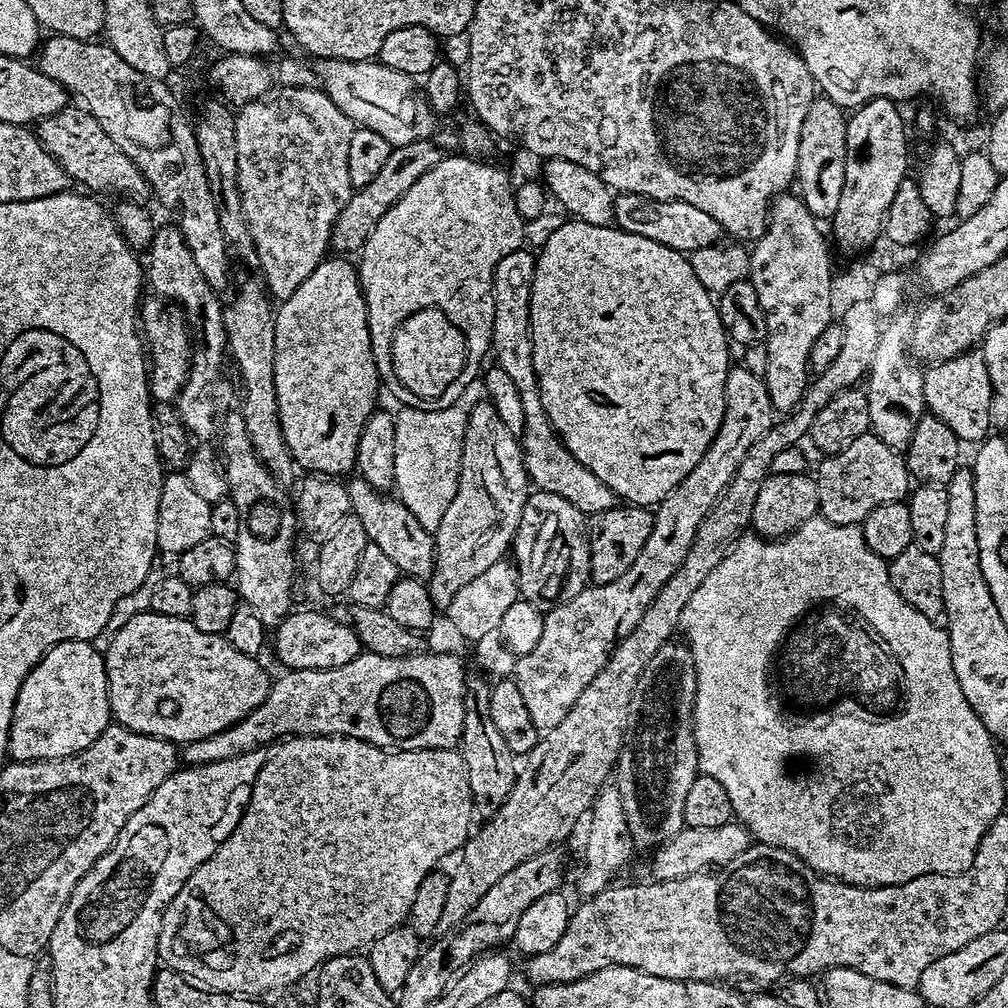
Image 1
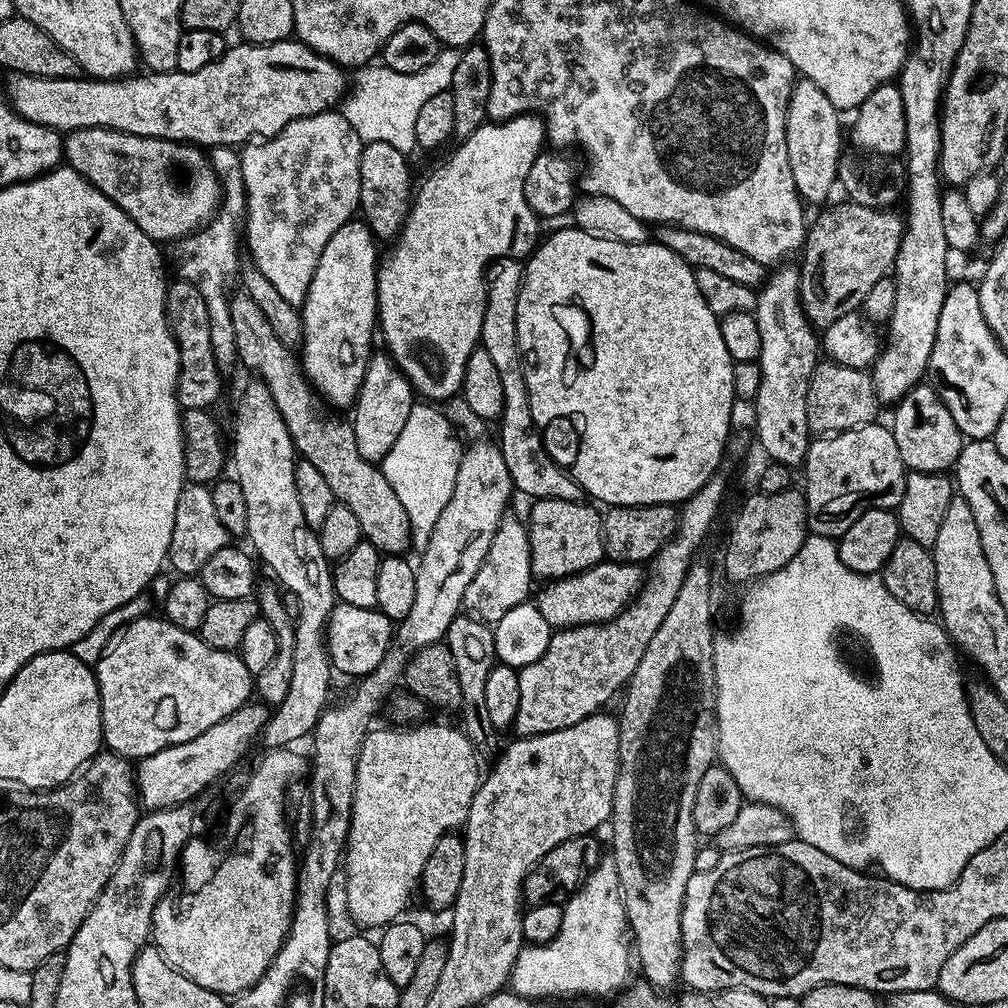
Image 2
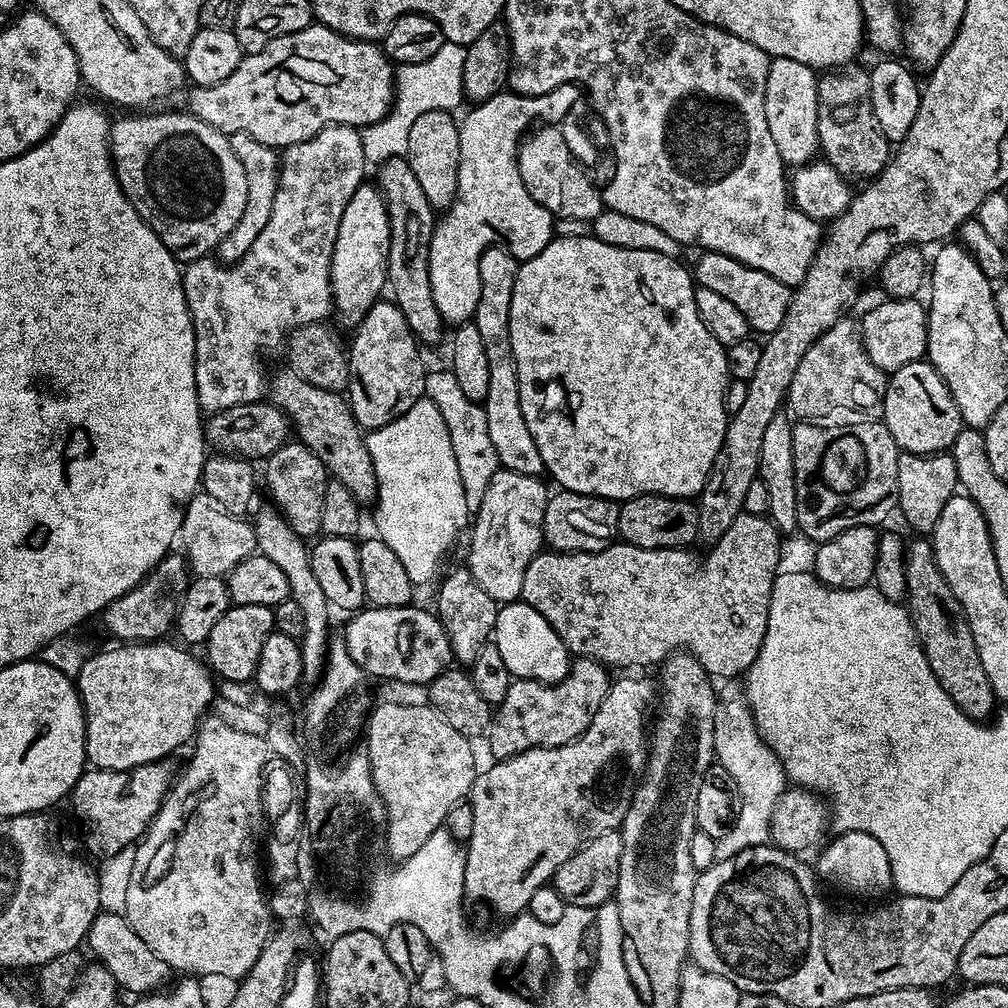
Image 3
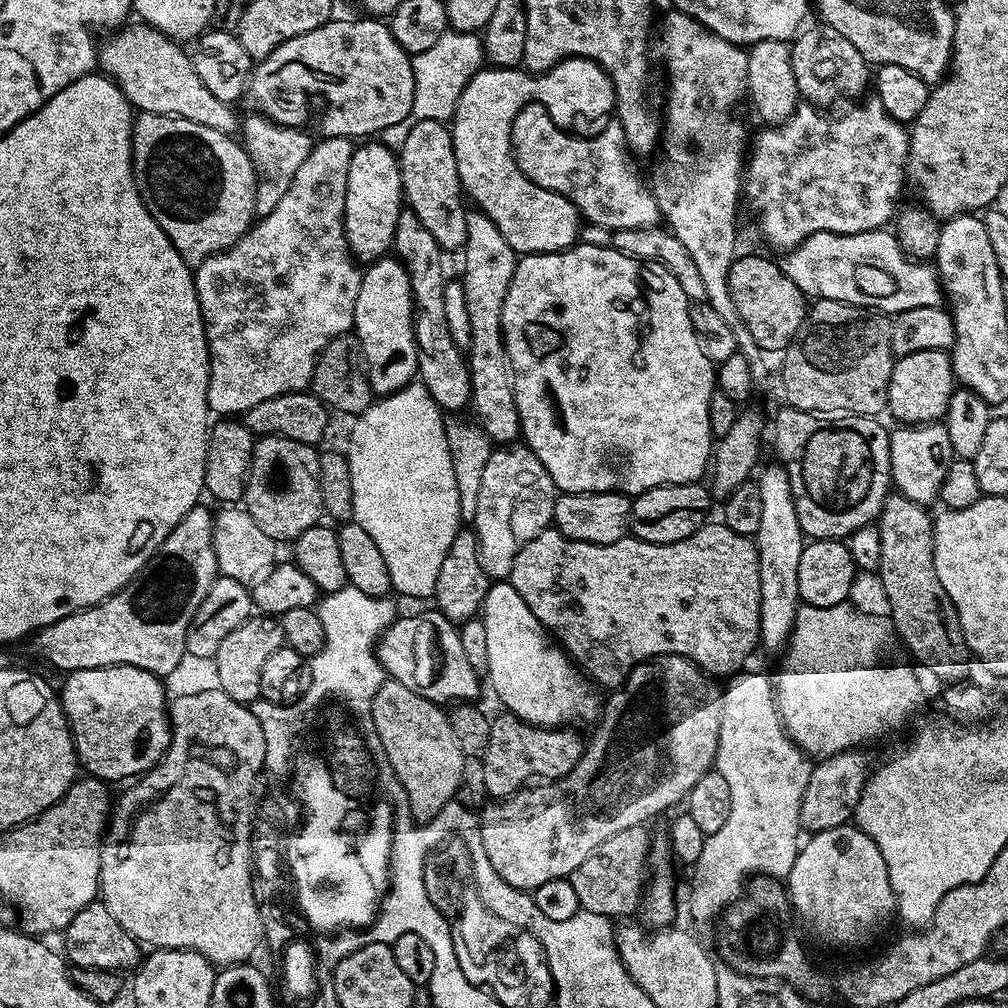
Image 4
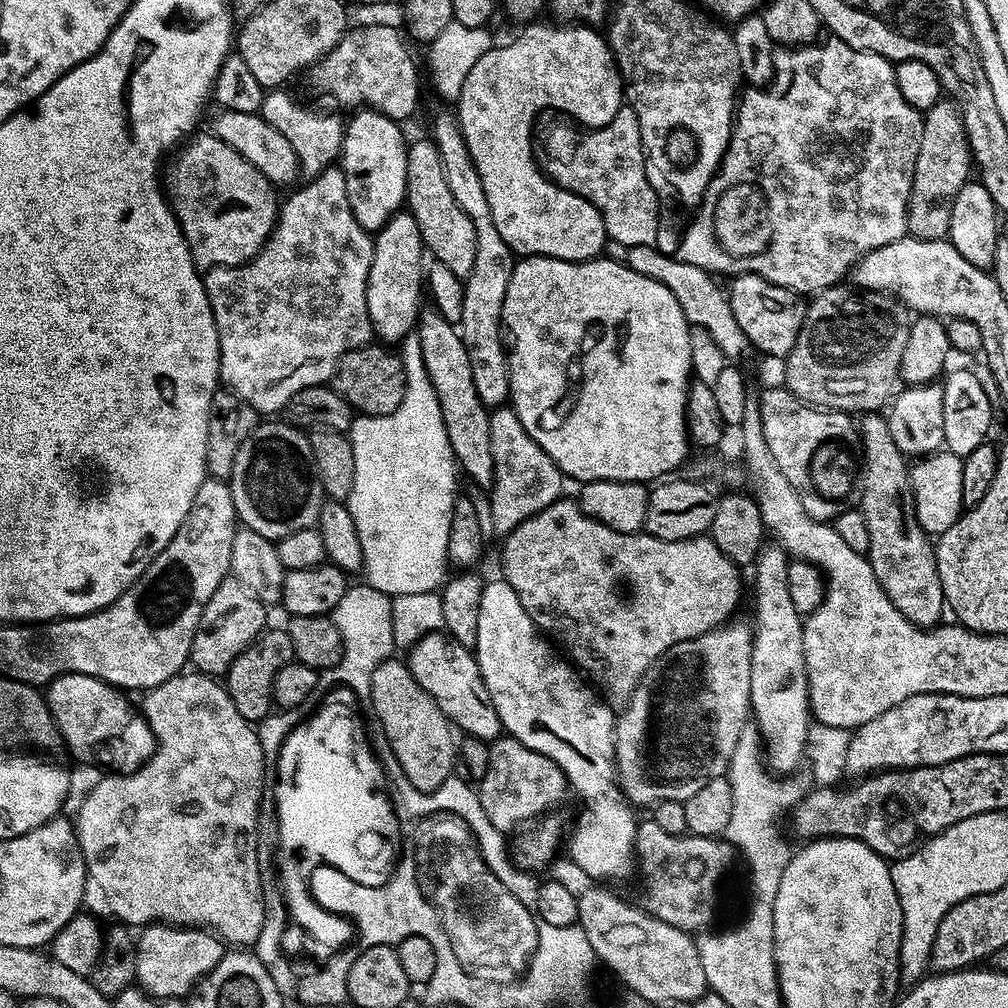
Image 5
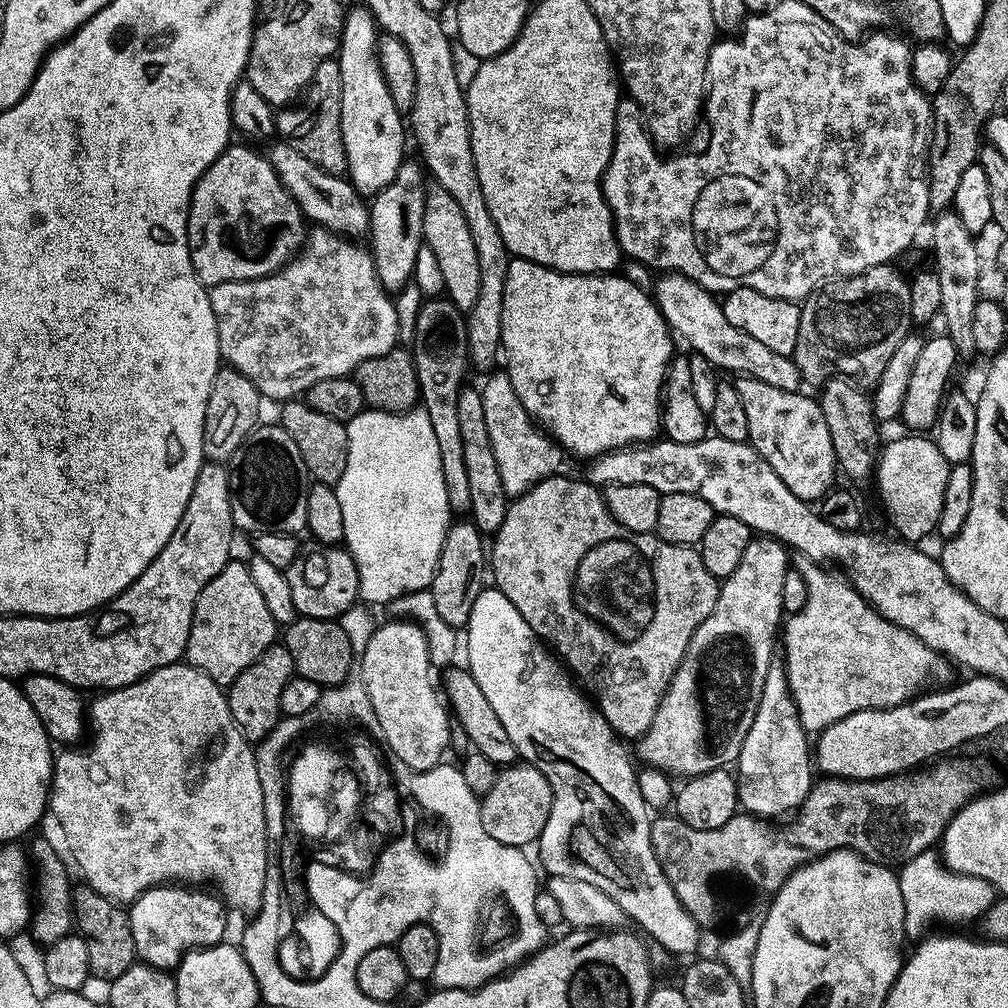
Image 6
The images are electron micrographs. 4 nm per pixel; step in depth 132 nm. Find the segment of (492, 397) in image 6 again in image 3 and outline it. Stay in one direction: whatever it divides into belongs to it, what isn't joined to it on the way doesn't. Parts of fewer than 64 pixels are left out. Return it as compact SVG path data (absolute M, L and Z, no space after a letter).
M500 468L490 478L481 508L475 512L471 521L472 537L468 540L466 567L474 582L478 582L478 586L482 586L482 590L486 590L486 594L490 594L497 605L520 600L526 566L530 566L532 559L542 551L544 511L550 495L550 489L544 482L538 476Z

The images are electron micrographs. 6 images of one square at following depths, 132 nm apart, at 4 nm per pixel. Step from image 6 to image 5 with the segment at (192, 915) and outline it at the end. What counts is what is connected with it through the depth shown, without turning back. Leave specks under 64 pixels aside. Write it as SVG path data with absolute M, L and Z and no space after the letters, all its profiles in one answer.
M149 924L136 940L136 979L141 990L155 1000L179 1000L192 989L218 962L222 962L226 945L206 928L182 928L171 924Z

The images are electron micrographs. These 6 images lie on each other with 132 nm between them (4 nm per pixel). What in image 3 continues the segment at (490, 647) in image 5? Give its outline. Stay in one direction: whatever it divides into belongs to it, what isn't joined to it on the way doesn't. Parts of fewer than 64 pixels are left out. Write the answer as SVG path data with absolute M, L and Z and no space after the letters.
M513 602L503 605L496 614L496 630L494 643L506 662L506 670L512 672L513 677L522 680L537 680L543 684L557 684L566 678L570 663L568 647L554 634L550 622L534 610L534 606L523 602Z

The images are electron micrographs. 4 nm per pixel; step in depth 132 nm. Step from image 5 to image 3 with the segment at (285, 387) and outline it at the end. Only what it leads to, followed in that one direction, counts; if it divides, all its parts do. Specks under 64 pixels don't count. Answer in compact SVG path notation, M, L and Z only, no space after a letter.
M332 124L329 128L324 128L318 134L314 134L312 138L306 138L306 142L298 142L294 146L283 149L280 156L280 181L274 194L274 210L270 210L270 222L266 222L262 234L258 234L258 238L254 238L254 246L250 246L250 250L246 250L246 254L242 254L242 258L235 264L227 265L211 255L206 255L198 260L189 260L183 265L184 293L194 326L194 358L196 359L194 382L196 383L198 402L205 413L221 412L230 406L238 406L261 399L266 392L266 376L264 380L264 364L260 361L260 355L270 351L271 348L278 347L279 344L281 347L298 326L319 324L327 321L329 319L327 316L333 315L330 262L334 254L334 238L338 238L338 222L342 222L342 214L346 211L346 202L350 202L350 198L354 198L354 190L358 190L358 186L365 183L366 180L366 176L364 176L366 161L363 156L360 135L361 133L353 125Z

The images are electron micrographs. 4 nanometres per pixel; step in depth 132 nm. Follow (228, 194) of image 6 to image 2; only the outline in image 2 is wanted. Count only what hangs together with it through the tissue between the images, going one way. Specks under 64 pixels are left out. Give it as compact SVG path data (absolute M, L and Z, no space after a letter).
M83 128L77 132L67 133L67 135L63 137L63 142L64 160L66 161L67 167L72 168L79 173L80 176L89 180L98 190L102 190L102 194L106 194L106 198L110 198L110 202L114 202L119 206L119 208L135 222L138 226L138 230L142 230L142 234L146 234L151 240L157 242L165 242L164 240L175 242L180 240L183 236L188 236L192 232L196 232L198 229L204 227L204 225L216 215L220 207L222 199L222 180L212 168L209 153L205 151L203 147L195 144L186 144L182 140L163 140L162 138L146 138L138 134L126 134L125 132L114 130L113 128Z

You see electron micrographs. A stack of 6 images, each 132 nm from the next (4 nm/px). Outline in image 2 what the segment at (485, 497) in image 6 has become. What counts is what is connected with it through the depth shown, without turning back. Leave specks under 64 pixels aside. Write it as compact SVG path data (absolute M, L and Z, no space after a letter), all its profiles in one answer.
M370 141L360 150L360 207L363 219L377 241L395 241L404 228L410 201L414 196L414 180L408 169L409 157L387 142Z

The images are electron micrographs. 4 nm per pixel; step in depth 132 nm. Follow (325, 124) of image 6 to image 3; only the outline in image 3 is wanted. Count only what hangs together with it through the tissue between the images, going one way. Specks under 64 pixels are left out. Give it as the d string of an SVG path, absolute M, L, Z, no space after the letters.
M233 132L228 136L234 154L238 154L238 162L242 162L242 170L246 170L246 210L242 210L242 218L222 238L218 247L218 256L223 263L230 265L242 258L250 246L254 246L254 238L262 234L266 222L270 222L270 210L274 210L274 194L280 181L280 156L277 149L258 142L258 138L250 138L250 134Z

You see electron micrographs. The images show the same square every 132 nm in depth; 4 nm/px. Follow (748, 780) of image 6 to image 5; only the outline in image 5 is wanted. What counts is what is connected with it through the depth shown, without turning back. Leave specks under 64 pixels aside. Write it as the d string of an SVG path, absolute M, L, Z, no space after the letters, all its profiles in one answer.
M765 546L756 558L756 620L752 634L750 662L750 712L754 717L766 764L773 773L792 774L805 759L808 707L808 671L804 657L804 620L794 610L786 574L790 557L779 546Z

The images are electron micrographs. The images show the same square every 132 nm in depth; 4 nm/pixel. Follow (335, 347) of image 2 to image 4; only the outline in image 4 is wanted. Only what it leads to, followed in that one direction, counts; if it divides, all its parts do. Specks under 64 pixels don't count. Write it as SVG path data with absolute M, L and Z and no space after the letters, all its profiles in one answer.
M381 142L361 144L364 144L361 148L353 147L350 174L346 174L344 233L353 257L360 262L371 262L392 252L394 226L398 226L398 214L404 204L404 187L397 153Z

